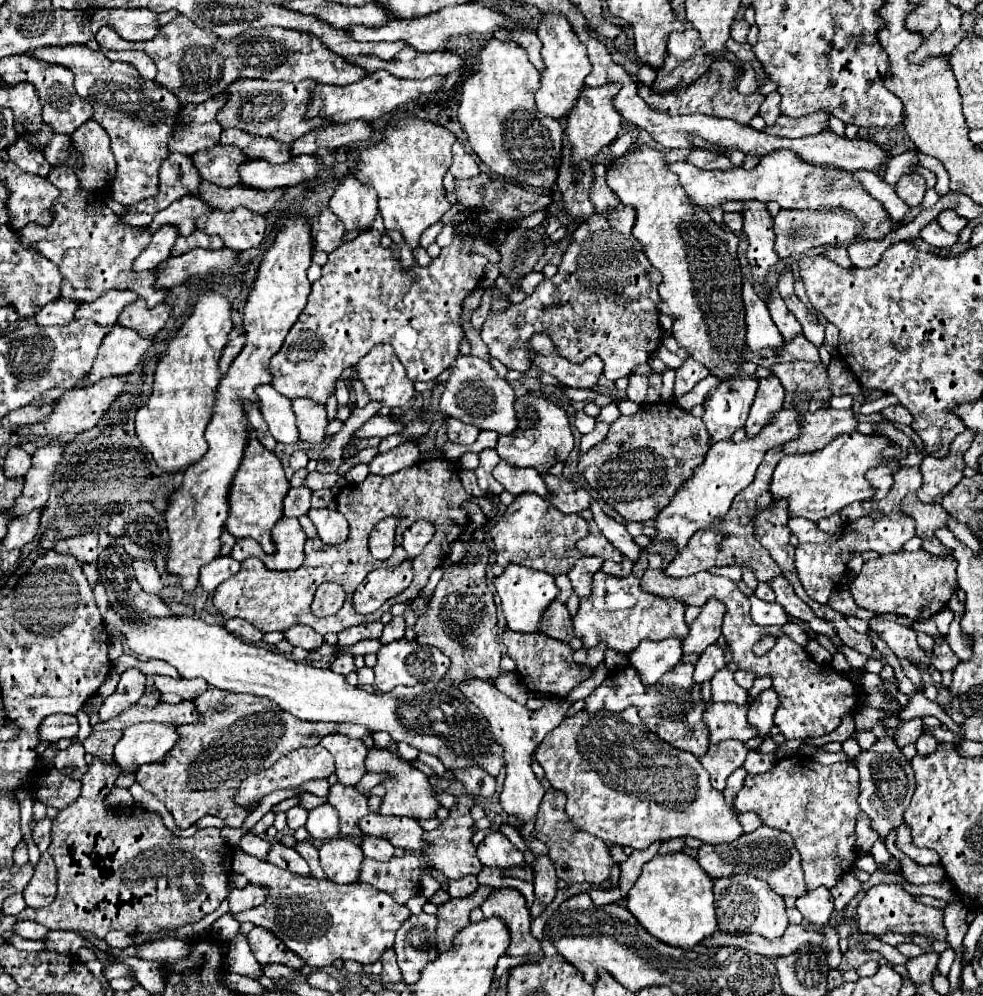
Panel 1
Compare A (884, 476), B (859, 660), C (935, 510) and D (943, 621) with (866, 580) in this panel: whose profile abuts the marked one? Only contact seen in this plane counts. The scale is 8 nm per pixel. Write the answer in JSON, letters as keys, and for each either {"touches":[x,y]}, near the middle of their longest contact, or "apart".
{"A":"apart","B":"apart","C":{"touches":[935,553]},"D":{"touches":[938,611]}}

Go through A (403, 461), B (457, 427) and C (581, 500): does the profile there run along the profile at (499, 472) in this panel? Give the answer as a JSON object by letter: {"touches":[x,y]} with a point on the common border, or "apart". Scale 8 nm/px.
{"A":"apart","B":"apart","C":{"touches":[546,486]}}

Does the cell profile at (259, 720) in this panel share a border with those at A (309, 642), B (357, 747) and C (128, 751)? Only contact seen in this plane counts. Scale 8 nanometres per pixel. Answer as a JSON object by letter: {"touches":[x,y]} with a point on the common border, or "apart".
{"A":"apart","B":{"touches":[327,734]},"C":{"touches":[167,751]}}

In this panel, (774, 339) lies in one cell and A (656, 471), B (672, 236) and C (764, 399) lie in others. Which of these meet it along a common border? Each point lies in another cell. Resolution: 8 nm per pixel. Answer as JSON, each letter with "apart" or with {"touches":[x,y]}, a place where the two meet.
{"A":"apart","B":{"touches":[744,312]},"C":"apart"}

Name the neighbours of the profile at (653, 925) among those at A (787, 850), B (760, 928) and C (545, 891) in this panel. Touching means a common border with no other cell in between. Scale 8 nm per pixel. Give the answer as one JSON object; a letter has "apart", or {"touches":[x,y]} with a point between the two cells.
{"A":{"touches":[703,869]},"B":{"touches":[714,904]},"C":"apart"}

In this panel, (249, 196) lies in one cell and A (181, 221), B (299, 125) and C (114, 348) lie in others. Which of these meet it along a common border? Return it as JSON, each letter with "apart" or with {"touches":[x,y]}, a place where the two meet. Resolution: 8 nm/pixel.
{"A":{"touches":[204,201]},"B":"apart","C":"apart"}

